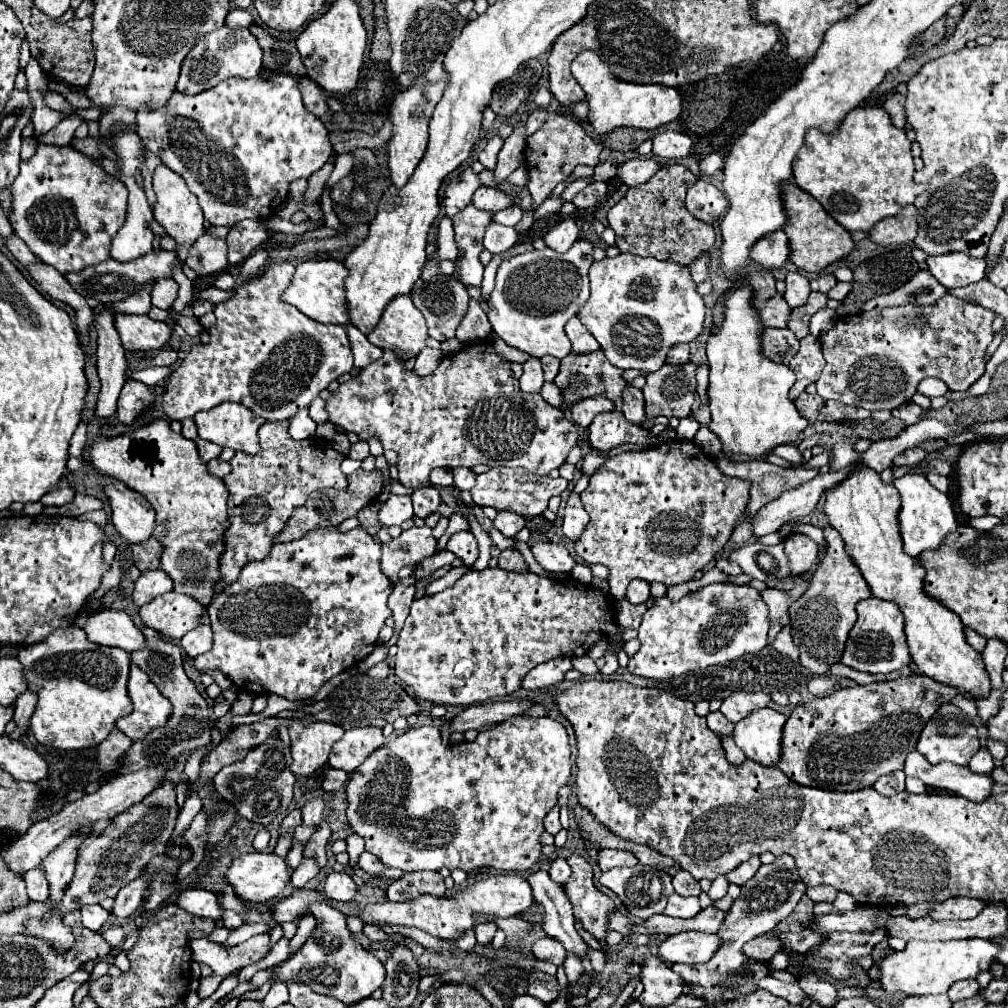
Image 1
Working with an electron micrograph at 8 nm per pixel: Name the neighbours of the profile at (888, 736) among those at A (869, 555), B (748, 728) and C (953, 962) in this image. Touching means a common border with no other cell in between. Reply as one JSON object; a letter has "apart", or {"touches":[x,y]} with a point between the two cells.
{"A":{"touches":[940,682]},"B":{"touches":[780,741]},"C":"apart"}

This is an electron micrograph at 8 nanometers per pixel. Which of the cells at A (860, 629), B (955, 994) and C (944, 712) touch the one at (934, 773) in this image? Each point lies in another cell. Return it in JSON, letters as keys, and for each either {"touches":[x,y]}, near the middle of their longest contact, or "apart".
{"A":"apart","B":"apart","C":{"touches":[940,761]}}

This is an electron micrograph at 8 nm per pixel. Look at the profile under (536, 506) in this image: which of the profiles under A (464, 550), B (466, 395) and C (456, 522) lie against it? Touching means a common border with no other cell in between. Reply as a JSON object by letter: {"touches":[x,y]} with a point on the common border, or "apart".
{"A":"apart","B":{"touches":[520,467]},"C":"apart"}

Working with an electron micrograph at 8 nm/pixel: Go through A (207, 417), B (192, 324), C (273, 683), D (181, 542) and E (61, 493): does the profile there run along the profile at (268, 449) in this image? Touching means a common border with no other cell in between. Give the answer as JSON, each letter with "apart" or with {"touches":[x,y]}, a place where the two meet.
{"A":{"touches":[258,444]},"B":"apart","C":{"touches":[241,568]},"D":{"touches":[222,537]},"E":"apart"}

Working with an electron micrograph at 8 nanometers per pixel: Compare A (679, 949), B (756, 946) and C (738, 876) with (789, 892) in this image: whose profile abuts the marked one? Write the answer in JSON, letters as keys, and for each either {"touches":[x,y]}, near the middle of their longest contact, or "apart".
{"A":{"touches":[707,958]},"B":{"touches":[753,938]},"C":{"touches":[753,876]}}

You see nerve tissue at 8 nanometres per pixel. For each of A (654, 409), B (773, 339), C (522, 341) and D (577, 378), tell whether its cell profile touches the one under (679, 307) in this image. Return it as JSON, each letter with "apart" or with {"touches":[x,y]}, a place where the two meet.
{"A":{"touches":[655,370]},"B":"apart","C":{"touches":[589,288]},"D":{"touches":[609,360]}}

